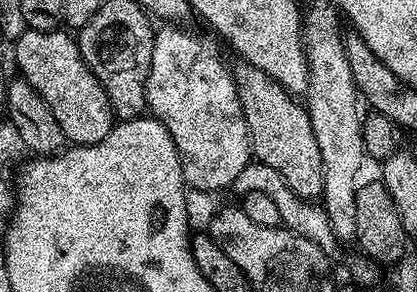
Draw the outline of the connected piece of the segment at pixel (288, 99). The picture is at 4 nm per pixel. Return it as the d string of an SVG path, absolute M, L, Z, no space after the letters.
M241 64L241 67L236 67L235 77L239 98L243 104L243 116L247 120L249 129L252 157L256 161L275 168L275 172L279 172L279 176L283 176L283 180L287 180L289 187L301 198L320 199L323 192L323 156L319 156L319 144L315 141L308 109L302 103L300 106L297 103L300 101L294 95L282 88L274 78L267 76L267 72L263 72L259 68Z

